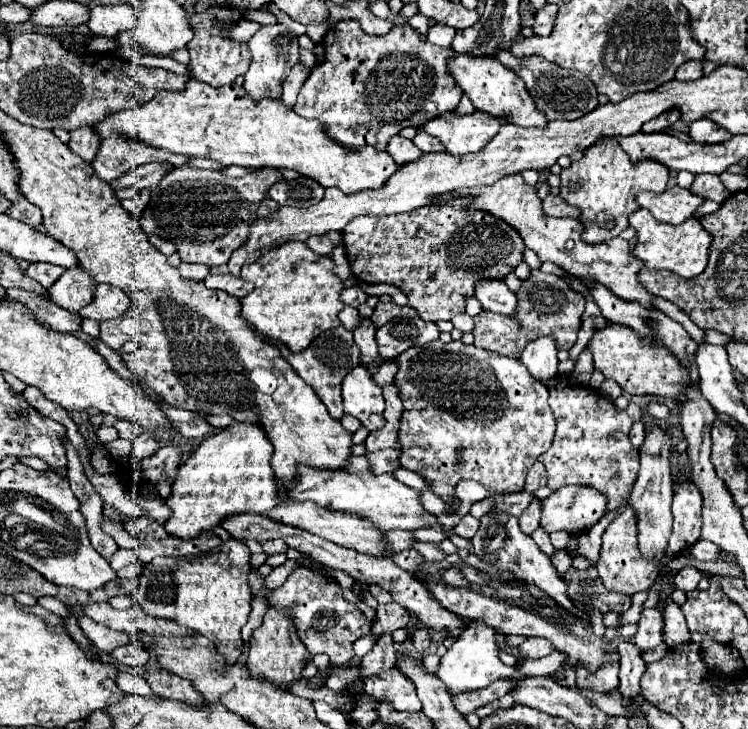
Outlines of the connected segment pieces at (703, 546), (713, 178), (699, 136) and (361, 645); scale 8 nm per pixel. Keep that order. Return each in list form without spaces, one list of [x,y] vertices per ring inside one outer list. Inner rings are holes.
[[[698,540],[698,544],[694,548],[690,548],[690,554],[696,554],[698,560],[716,560],[718,558],[718,550],[708,540]]]
[[[698,174],[694,184],[690,186],[690,192],[698,192],[698,196],[706,198],[706,200],[714,200],[718,204],[722,204],[730,192],[724,188],[720,176],[716,174]]]
[[[698,120],[694,124],[690,124],[690,136],[694,142],[702,142],[702,144],[722,144],[726,140],[730,140],[730,132],[726,132],[724,128],[718,128],[718,124],[710,124],[710,120]]]
[[[370,632],[370,634],[366,634],[364,638],[356,640],[356,642],[354,642],[354,650],[356,650],[356,656],[358,656],[358,658],[362,658],[362,656],[364,656],[364,654],[366,654],[366,652],[372,648],[372,644],[374,644],[376,640],[378,640],[378,638],[376,638],[372,632]]]

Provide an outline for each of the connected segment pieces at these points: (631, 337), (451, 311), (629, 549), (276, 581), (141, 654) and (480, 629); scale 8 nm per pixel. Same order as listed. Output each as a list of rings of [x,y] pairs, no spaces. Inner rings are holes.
[[[612,324],[604,330],[598,330],[588,348],[594,356],[594,368],[602,370],[606,378],[614,378],[622,390],[638,396],[660,396],[670,400],[682,400],[682,392],[686,392],[686,384],[692,384],[692,378],[686,368],[682,368],[680,360],[670,354],[662,344],[654,338],[638,336],[632,328]]]
[[[458,198],[446,206],[416,208],[410,214],[354,218],[342,230],[343,245],[352,274],[360,282],[398,286],[408,296],[412,308],[418,310],[422,320],[452,320],[454,314],[464,312],[466,298],[474,296],[478,280],[504,280],[524,260],[524,242],[518,232],[504,220],[494,220],[494,216],[486,212],[466,210],[466,202],[466,198]]]
[[[626,506],[606,528],[604,536],[602,536],[602,552],[600,552],[600,560],[598,560],[598,574],[602,584],[608,590],[616,590],[620,594],[632,596],[636,592],[648,590],[658,576],[658,564],[650,564],[648,560],[644,560],[644,556],[638,552],[638,526],[636,526],[636,516],[634,516],[634,508]]]
[[[286,560],[282,566],[278,566],[278,568],[274,568],[272,572],[270,572],[270,576],[264,580],[264,588],[266,586],[270,586],[270,590],[272,588],[280,588],[284,582],[286,582],[286,578],[290,576],[290,572],[296,568],[298,564],[296,562],[292,562],[292,560]]]
[[[130,642],[126,646],[120,646],[112,652],[112,658],[120,664],[128,664],[132,668],[144,668],[150,660],[150,652],[146,652],[146,646],[142,642]]]
[[[474,620],[474,622],[468,624],[464,634],[452,644],[452,648],[446,652],[446,656],[442,656],[440,668],[438,668],[438,678],[446,684],[450,696],[486,688],[486,684],[490,684],[494,680],[502,680],[502,678],[526,678],[520,671],[514,670],[510,666],[504,666],[500,662],[500,658],[498,658],[500,650],[496,646],[494,636],[496,636],[496,632],[490,626],[482,624],[480,620]]]

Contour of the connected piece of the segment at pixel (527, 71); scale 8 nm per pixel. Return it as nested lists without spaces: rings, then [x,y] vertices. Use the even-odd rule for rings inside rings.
[[[508,50],[498,52],[496,56],[504,66],[512,68],[526,84],[528,92],[532,94],[532,98],[536,100],[536,106],[540,112],[546,114],[548,120],[576,120],[588,112],[592,112],[598,106],[598,92],[594,82],[588,76],[582,76],[582,72],[574,72],[574,70],[564,70],[558,68],[556,64],[542,60],[540,56],[528,56],[528,58],[516,58],[514,54],[510,54]]]

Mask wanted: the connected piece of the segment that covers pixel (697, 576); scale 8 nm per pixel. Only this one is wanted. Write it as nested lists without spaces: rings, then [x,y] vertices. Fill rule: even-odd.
[[[684,568],[678,576],[676,576],[676,586],[684,592],[692,592],[696,590],[698,582],[702,580],[702,572],[696,568]]]

